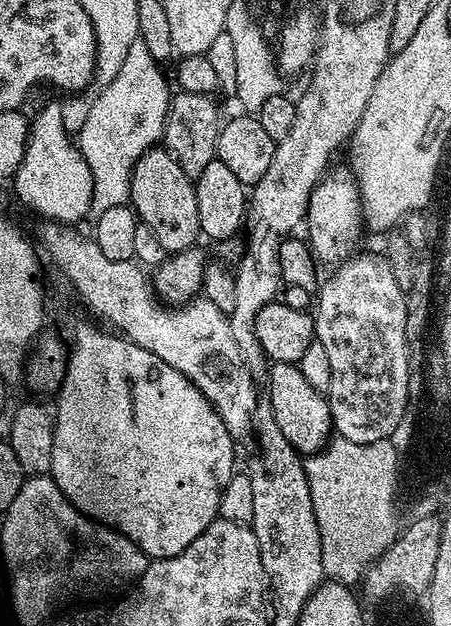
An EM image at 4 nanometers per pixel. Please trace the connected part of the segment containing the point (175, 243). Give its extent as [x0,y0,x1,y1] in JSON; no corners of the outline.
[129,147,200,254]

